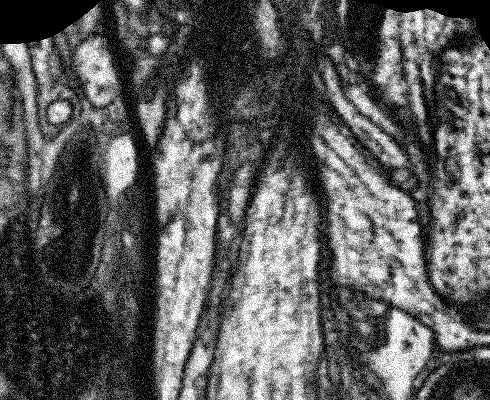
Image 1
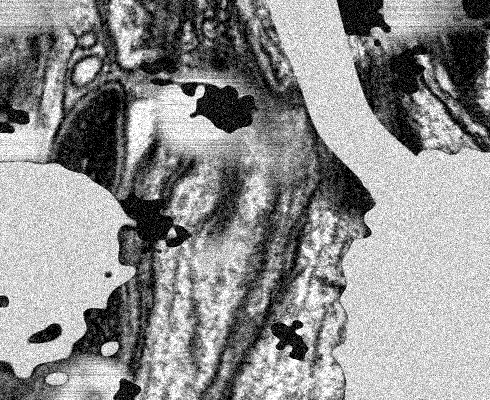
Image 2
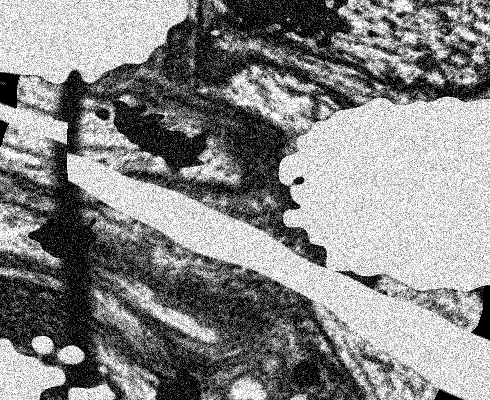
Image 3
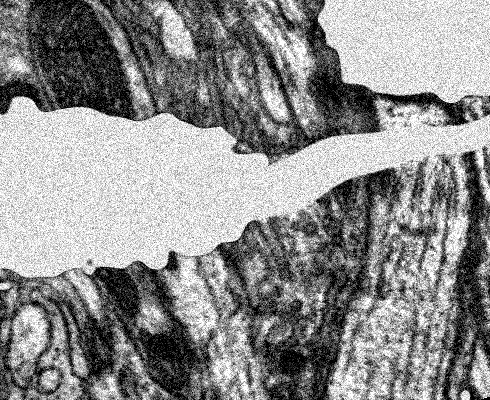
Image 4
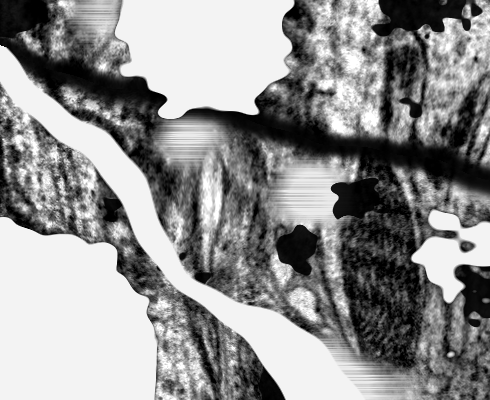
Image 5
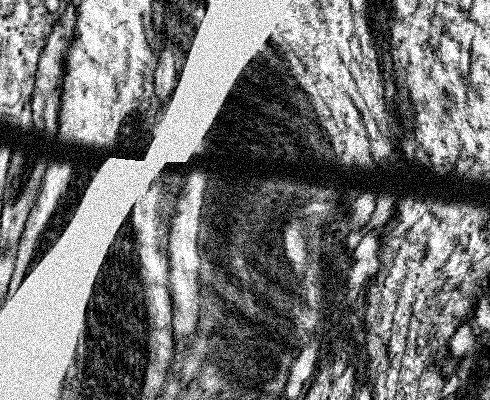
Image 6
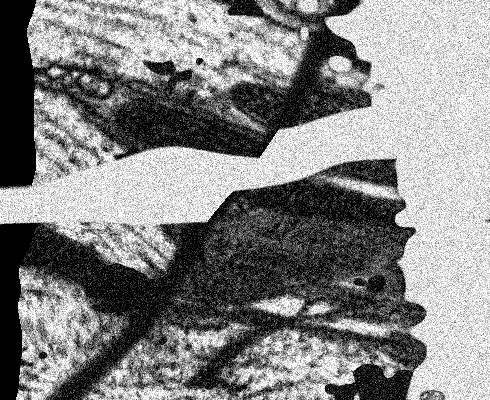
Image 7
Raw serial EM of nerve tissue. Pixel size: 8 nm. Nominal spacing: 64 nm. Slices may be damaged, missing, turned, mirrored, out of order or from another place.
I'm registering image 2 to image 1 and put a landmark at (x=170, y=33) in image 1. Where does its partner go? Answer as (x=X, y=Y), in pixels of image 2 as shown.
(x=218, y=19)

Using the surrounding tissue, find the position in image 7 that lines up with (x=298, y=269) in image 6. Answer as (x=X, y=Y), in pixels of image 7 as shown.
(x=356, y=273)

